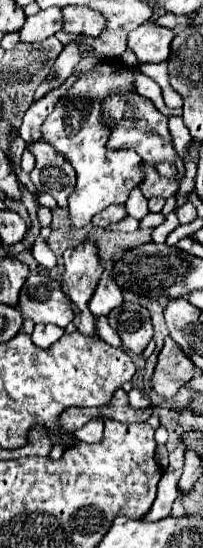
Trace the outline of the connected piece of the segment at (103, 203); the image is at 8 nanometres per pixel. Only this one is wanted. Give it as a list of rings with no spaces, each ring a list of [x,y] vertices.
[[[81,45],[81,49],[85,51],[81,63],[75,67],[73,73],[79,73],[79,79],[77,83],[73,85],[73,89],[67,93],[67,97],[63,97],[59,101],[59,105],[53,109],[53,113],[45,119],[45,123],[41,125],[41,133],[43,133],[43,141],[47,141],[49,145],[53,145],[61,155],[65,155],[71,165],[75,167],[77,171],[77,185],[75,185],[75,191],[71,193],[69,197],[69,221],[71,221],[71,227],[75,229],[81,229],[85,225],[91,223],[93,215],[107,209],[109,205],[113,203],[125,203],[129,199],[129,193],[133,191],[133,187],[137,187],[143,179],[141,175],[141,169],[139,169],[139,155],[131,149],[125,149],[125,151],[105,151],[105,143],[107,143],[107,137],[109,137],[109,129],[105,129],[101,123],[99,123],[99,115],[101,115],[101,101],[111,95],[111,93],[117,93],[117,91],[135,91],[133,87],[133,77],[131,73],[125,73],[119,69],[119,61],[109,61],[109,59],[99,59],[97,55],[91,55],[89,49],[85,49]]]

